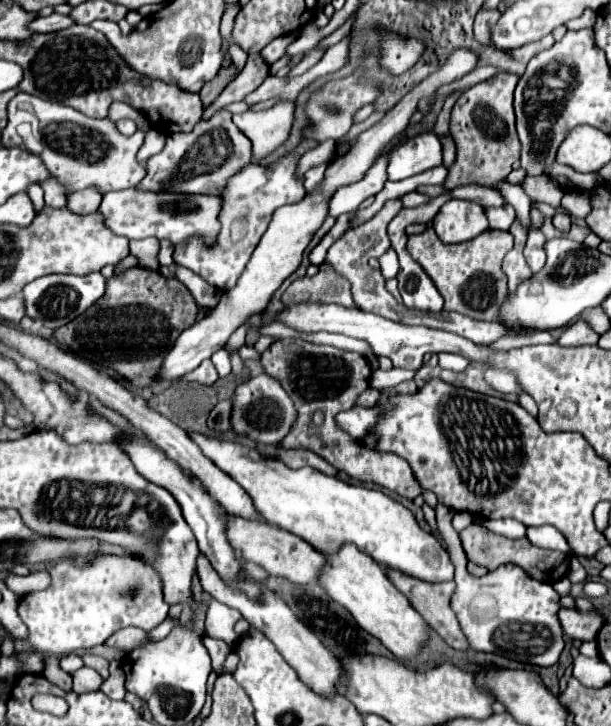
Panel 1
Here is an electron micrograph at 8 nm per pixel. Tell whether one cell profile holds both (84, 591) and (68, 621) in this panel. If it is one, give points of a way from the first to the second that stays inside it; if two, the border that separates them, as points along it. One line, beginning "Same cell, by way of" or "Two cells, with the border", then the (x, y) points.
Same cell, by way of (66, 598)

